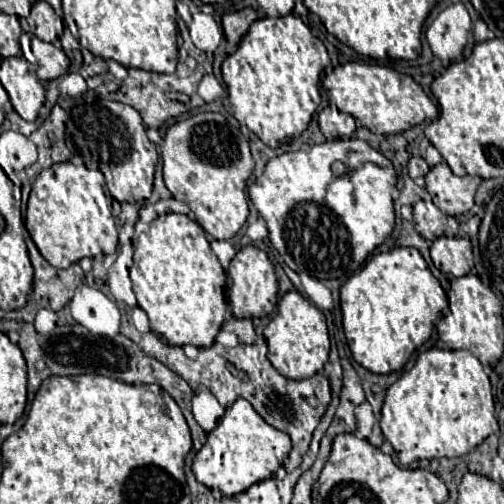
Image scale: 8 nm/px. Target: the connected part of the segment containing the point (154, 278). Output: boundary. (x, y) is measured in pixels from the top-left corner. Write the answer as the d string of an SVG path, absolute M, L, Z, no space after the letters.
M163 214L155 218L151 222L151 228L137 236L133 266L129 268L129 274L133 282L133 292L137 296L137 304L147 312L151 330L155 334L161 334L169 344L175 346L193 344L197 348L209 348L215 342L215 336L221 330L227 312L225 300L227 276L221 262L209 248L203 228L197 222L193 222L185 214Z

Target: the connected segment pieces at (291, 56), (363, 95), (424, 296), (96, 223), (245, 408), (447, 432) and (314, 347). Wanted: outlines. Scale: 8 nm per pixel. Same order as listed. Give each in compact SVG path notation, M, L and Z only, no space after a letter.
M299 16L259 18L249 26L239 48L221 64L227 86L225 110L255 132L263 144L277 148L281 142L297 138L307 130L321 102L319 76L330 63L325 45L311 34Z
M347 62L326 74L322 87L330 104L335 104L341 112L351 114L373 134L399 134L439 114L437 106L411 76L379 64Z
M417 248L377 252L341 286L341 312L347 344L353 358L375 374L401 370L409 356L429 340L433 324L445 308L447 296Z
M69 161L41 170L33 182L25 216L25 226L41 256L55 268L67 268L85 256L115 254L117 250L117 228L104 192L104 175L83 166L83 161L76 165Z
M237 398L235 404L225 410L225 414L217 422L217 426L207 434L207 442L203 444L203 448L195 454L195 458L193 458L193 474L195 474L197 482L205 484L207 488L219 490L223 496L235 496L239 492L245 492L251 484L261 482L265 478L271 478L279 470L279 466L281 466L283 458L289 454L289 450L291 450L289 436L279 432L279 430L275 430L273 426L269 426L253 410L253 406L245 398Z
M431 348L427 352L421 352L411 372L403 374L395 384L387 388L379 424L381 424L383 436L391 442L403 466L423 458L431 460L431 458L443 458L443 456L463 456L471 452L475 446L479 446L487 436L499 432L489 378L483 372L481 362L469 350L453 352L453 350Z
M297 290L287 292L279 300L275 318L271 318L271 322L265 326L265 340L269 344L267 356L271 358L271 364L281 374L287 374L287 378L293 380L309 378L321 372L329 358L329 332L327 332L325 316L313 302L309 302Z

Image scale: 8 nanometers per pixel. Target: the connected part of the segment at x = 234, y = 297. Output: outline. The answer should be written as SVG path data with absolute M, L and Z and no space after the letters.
M253 244L241 248L235 254L235 258L231 260L231 266L229 266L227 274L229 274L227 298L233 304L235 316L263 318L263 316L273 312L273 308L277 304L277 276L275 276L273 262L269 260L269 256L261 248L253 246Z

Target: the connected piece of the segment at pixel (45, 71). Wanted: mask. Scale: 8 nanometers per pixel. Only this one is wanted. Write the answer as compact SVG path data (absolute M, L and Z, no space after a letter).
M26 32L21 35L19 43L23 57L35 66L39 80L55 80L67 72L69 58L63 50Z

